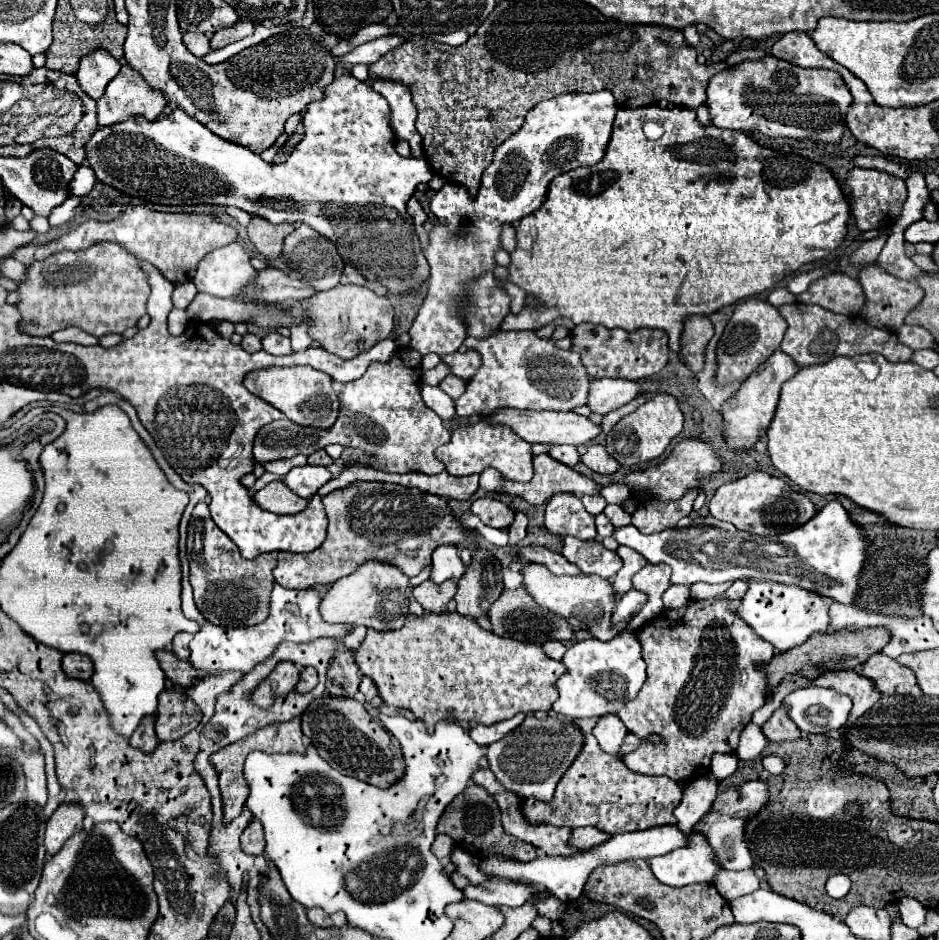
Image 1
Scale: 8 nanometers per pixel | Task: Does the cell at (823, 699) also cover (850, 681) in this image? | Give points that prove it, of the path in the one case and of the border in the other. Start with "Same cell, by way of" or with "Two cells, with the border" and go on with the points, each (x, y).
Two cells, with the border (811, 684), (821, 688), (833, 689), (834, 691), (849, 696), (849, 698), (852, 700), (852, 710), (850, 716), (848, 717), (850, 722)

